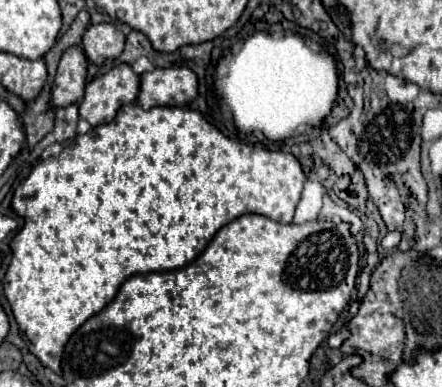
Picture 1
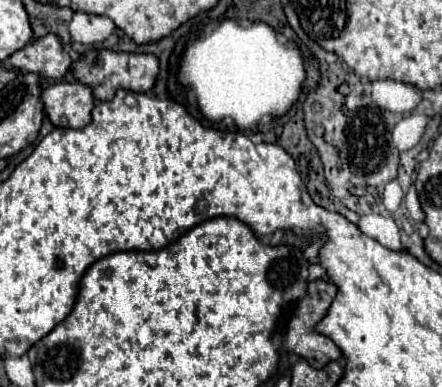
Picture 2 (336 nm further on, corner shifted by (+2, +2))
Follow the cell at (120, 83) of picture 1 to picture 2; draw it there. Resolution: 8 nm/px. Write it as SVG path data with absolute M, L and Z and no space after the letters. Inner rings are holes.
M79 81L51 85L43 91L41 99L45 103L45 113L55 127L79 129L91 123L95 95L91 87Z

